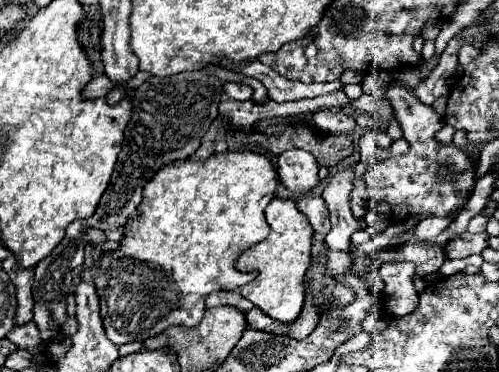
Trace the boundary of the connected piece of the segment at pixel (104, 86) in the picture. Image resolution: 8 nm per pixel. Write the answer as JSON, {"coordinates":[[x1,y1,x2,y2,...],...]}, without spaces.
{"coordinates":[[98,75,84,87,84,97,86,99,100,99,100,97,106,97,110,89,112,89,112,81,106,75]]}

